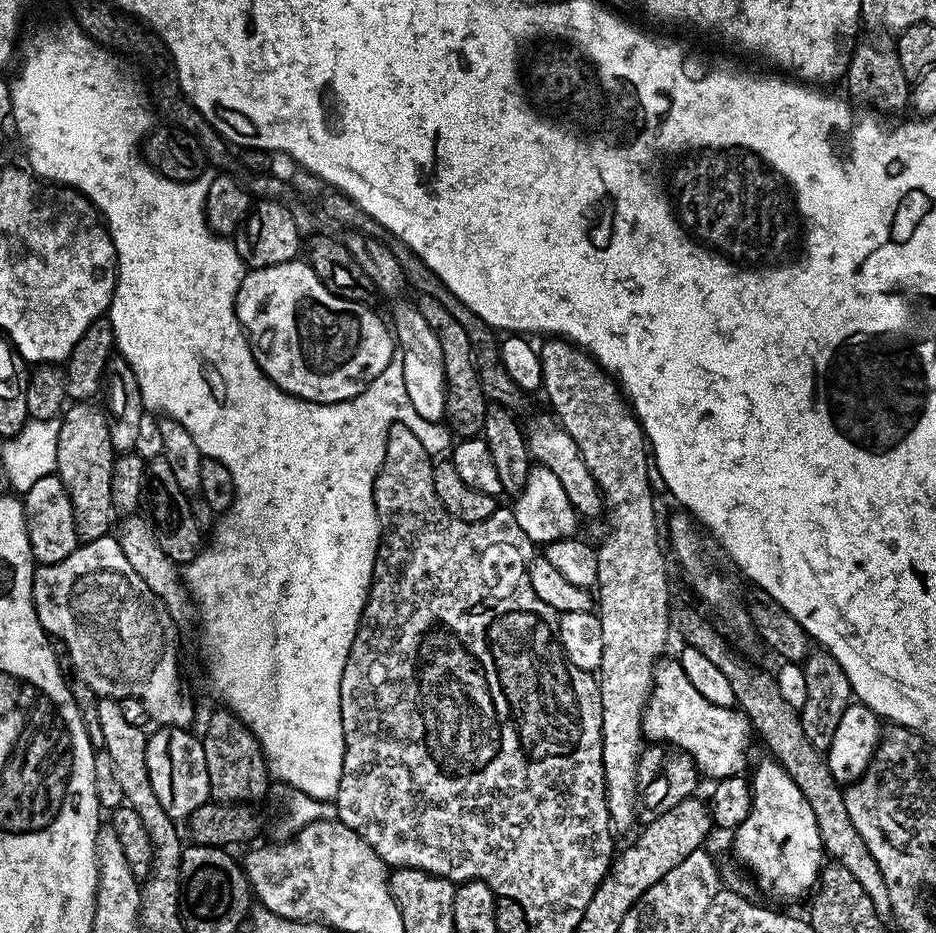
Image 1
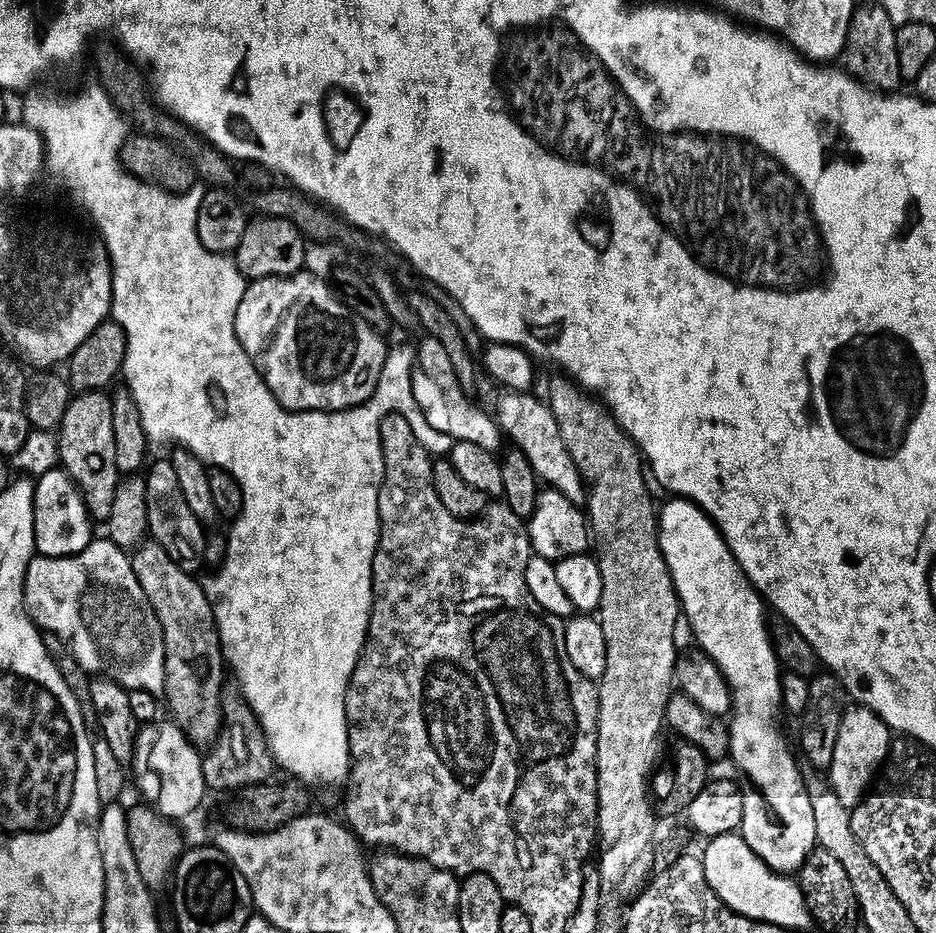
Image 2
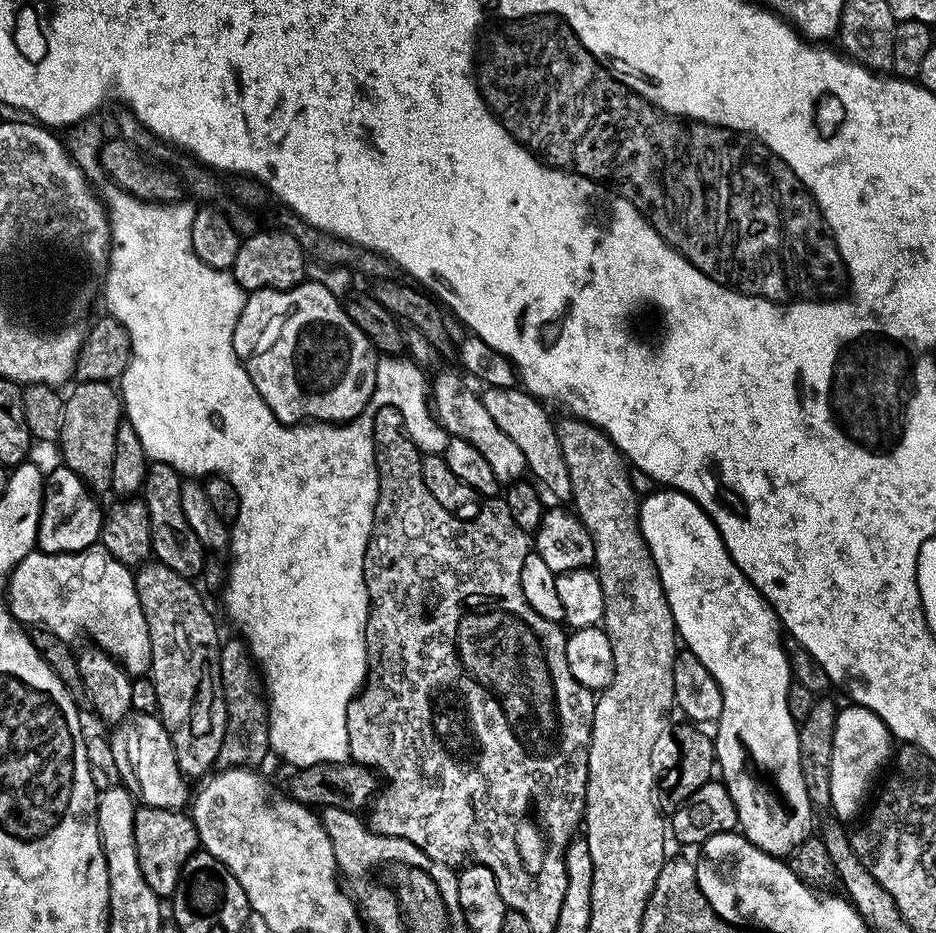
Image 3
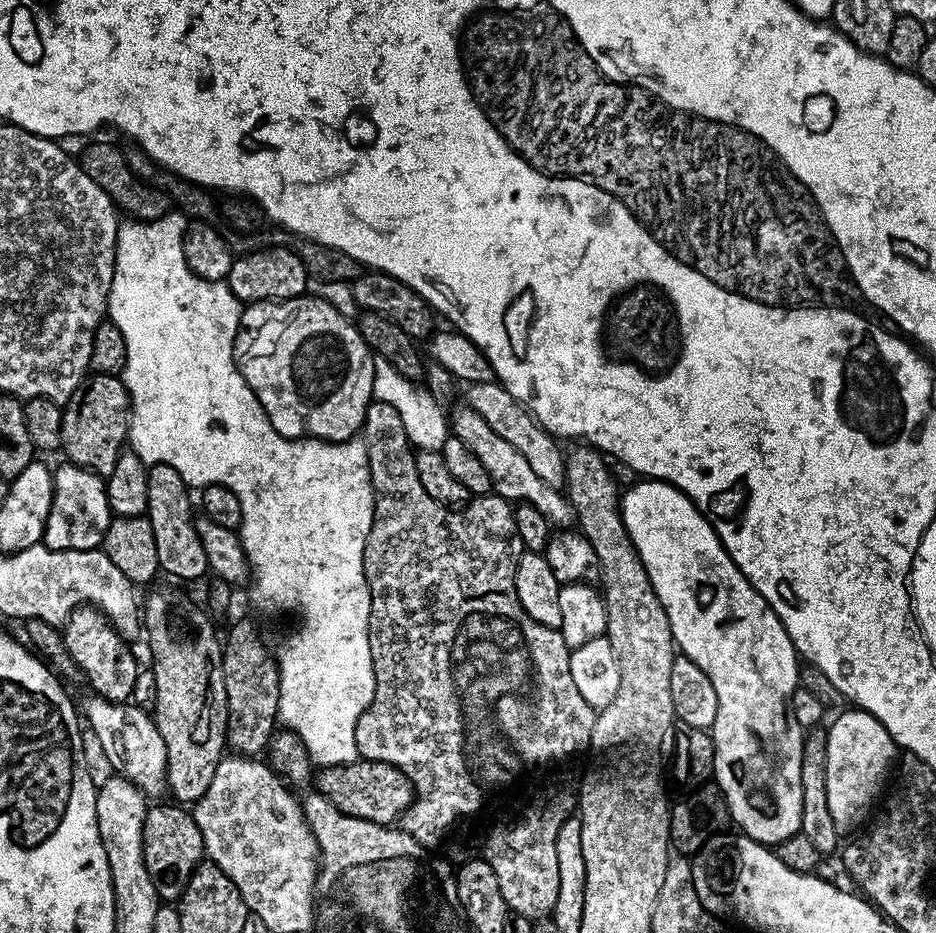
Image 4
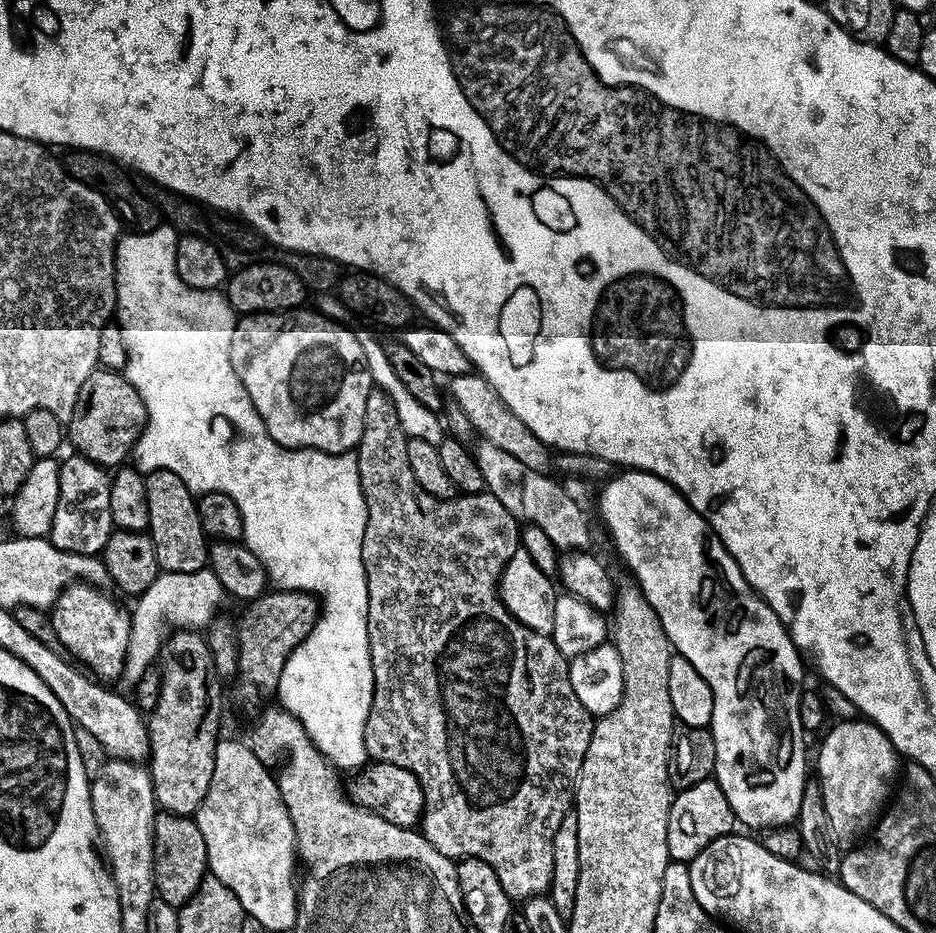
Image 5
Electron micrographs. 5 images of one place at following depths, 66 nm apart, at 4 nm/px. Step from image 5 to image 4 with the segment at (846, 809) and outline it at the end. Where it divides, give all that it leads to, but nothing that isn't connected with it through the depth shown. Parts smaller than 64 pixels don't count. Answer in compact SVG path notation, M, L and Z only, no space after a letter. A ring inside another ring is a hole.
M844 710L832 725L827 725L826 742L826 799L830 802L830 815L834 817L836 831L852 832L869 819L872 803L881 799L880 791L888 780L888 771L894 768L898 749L894 738L869 712Z

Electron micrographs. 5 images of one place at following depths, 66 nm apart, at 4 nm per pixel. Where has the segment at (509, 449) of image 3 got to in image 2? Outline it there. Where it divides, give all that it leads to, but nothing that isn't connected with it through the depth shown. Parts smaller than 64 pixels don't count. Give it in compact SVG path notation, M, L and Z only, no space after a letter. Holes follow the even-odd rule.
M425 335L424 341L414 348L416 354L415 371L412 373L412 389L414 398L420 404L422 418L432 421L434 430L441 432L453 440L474 442L474 446L482 446L495 453L502 441L500 425L491 415L488 416L467 396L465 385L460 383L454 370L454 362L446 354L446 346L433 336Z

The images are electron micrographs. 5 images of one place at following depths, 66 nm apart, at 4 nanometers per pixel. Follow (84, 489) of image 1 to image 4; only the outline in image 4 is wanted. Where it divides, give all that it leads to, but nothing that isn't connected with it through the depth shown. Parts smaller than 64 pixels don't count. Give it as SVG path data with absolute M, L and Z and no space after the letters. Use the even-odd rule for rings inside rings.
M116 374L89 375L76 387L62 411L60 448L68 455L65 457L78 467L107 478L128 439L130 405L123 379Z

